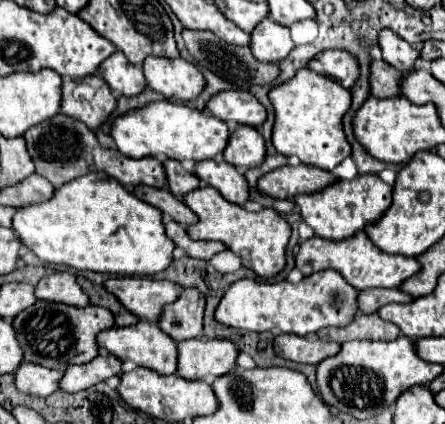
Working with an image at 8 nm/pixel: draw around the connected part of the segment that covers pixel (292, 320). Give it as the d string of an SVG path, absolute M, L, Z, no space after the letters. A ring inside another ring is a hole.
M321 270L311 276L305 276L301 282L291 284L283 282L259 282L259 280L237 280L221 298L215 318L217 322L253 330L253 332L281 332L281 334L297 334L307 336L315 334L321 328L343 328L359 318L363 312L357 308L357 294L359 290L347 284L343 276L335 270Z

